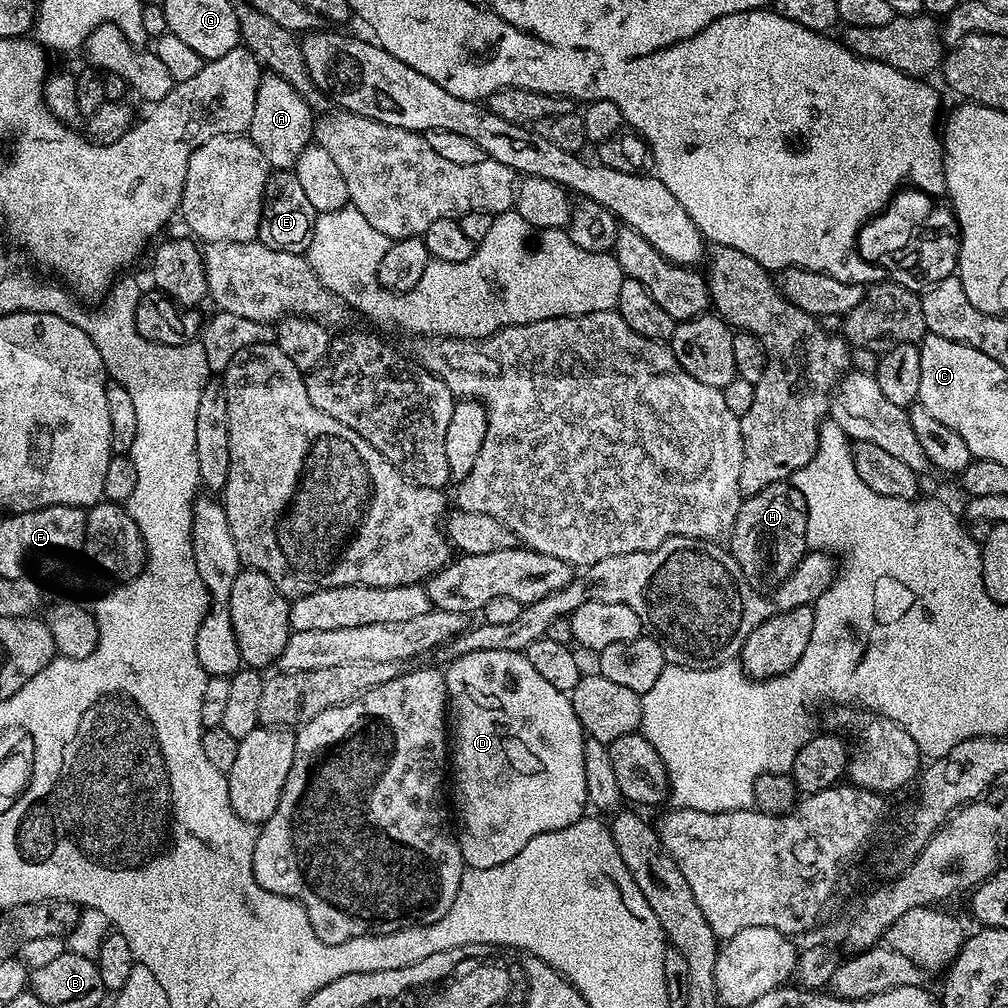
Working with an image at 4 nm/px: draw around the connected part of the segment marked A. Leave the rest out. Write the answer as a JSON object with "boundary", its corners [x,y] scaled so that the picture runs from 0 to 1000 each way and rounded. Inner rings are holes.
{"boundary":[[[269,73],[259,74],[246,136],[260,150],[267,166],[274,169],[289,168],[311,140],[312,108],[302,100],[300,93],[296,93],[296,89],[292,89],[292,85],[288,85],[288,81],[284,81],[284,77]]]}

